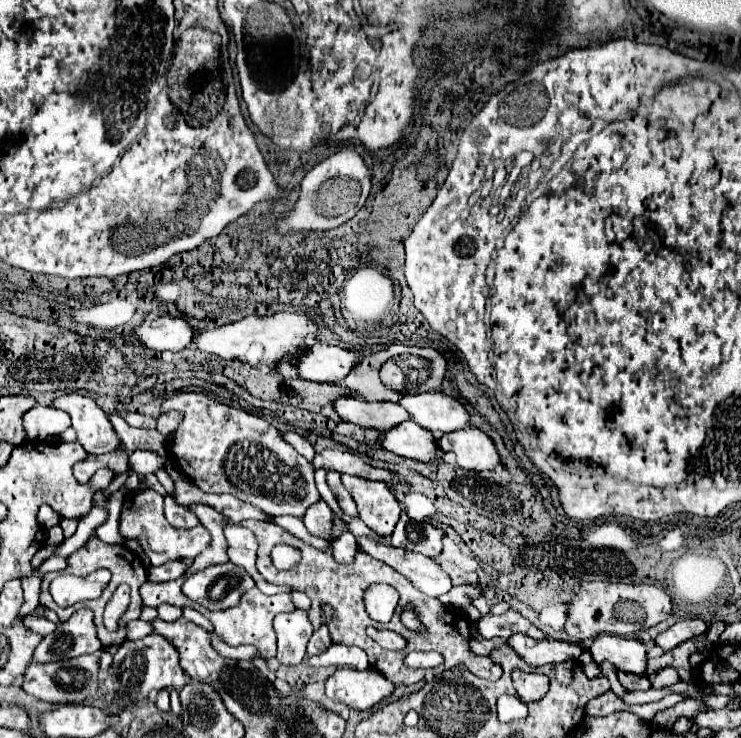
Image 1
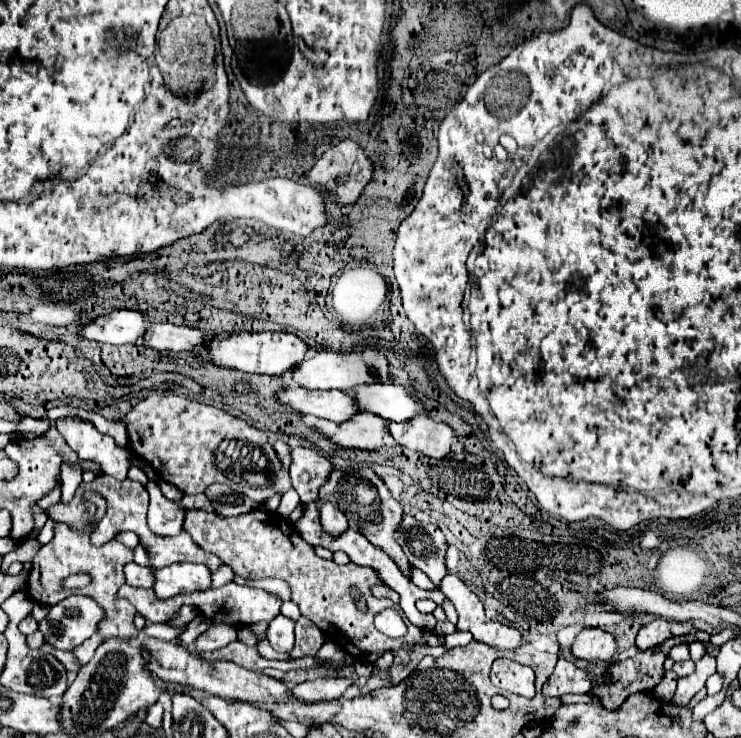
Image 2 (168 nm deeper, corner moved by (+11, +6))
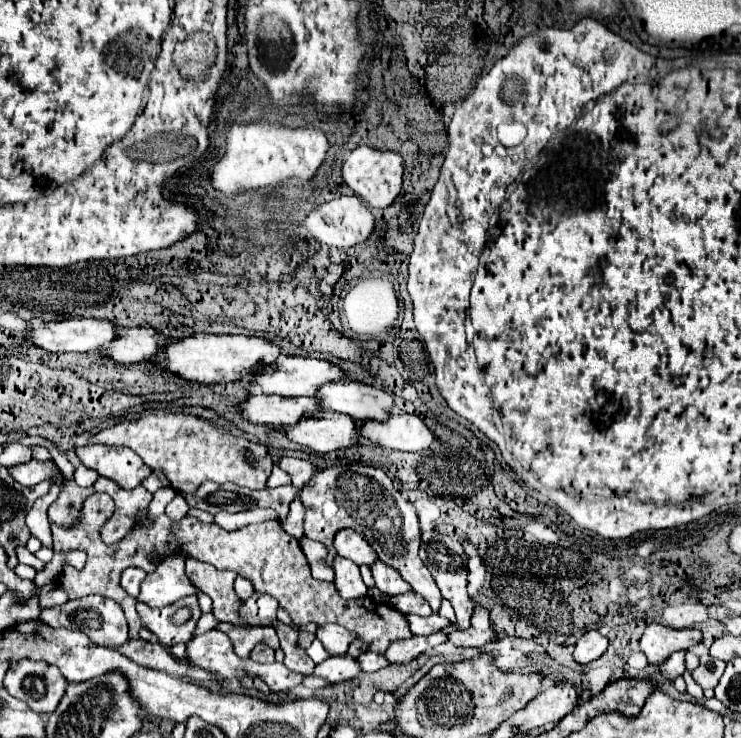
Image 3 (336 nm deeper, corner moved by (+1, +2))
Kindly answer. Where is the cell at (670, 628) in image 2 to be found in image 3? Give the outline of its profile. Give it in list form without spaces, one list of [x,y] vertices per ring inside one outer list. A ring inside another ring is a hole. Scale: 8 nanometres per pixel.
[[[650,624],[642,638],[640,638],[640,650],[646,654],[648,664],[660,666],[664,664],[674,652],[688,650],[690,646],[698,644],[702,640],[702,632],[694,628],[670,628],[662,624]]]

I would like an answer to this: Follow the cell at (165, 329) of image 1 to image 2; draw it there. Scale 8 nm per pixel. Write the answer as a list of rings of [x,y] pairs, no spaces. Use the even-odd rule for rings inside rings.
[[[116,310],[112,314],[100,316],[80,330],[86,340],[102,344],[138,344],[150,328],[150,318],[138,310]]]

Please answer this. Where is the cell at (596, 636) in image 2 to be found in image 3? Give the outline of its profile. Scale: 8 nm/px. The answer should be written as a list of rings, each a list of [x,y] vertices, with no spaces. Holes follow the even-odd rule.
[[[590,630],[576,642],[572,656],[578,664],[588,664],[592,660],[598,660],[606,652],[606,648],[608,648],[608,640],[600,632]]]

